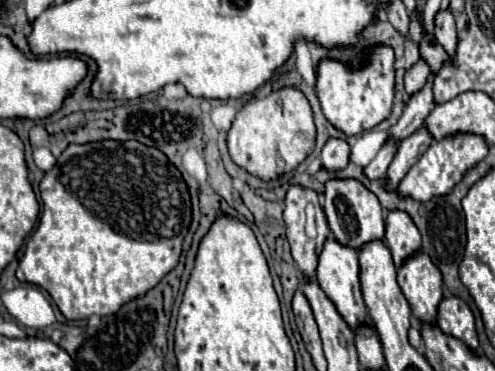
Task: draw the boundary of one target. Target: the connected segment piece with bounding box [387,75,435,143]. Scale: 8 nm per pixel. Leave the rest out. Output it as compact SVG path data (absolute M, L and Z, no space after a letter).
M429 75L425 87L409 99L409 103L405 105L405 111L403 111L401 119L387 131L391 139L395 139L395 141L401 143L405 137L409 137L409 135L415 133L419 127L423 127L425 117L427 117L429 111L435 107L431 87L433 87L433 75Z

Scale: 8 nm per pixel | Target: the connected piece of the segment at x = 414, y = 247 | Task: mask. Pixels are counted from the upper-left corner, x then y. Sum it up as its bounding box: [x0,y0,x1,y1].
[385,211,421,267]

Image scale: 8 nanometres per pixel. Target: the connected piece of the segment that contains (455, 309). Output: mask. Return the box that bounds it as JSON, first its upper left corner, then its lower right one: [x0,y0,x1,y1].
[437,297,479,351]

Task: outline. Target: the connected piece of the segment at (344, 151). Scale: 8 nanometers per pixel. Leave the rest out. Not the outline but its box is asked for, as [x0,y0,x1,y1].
[321,139,349,171]

